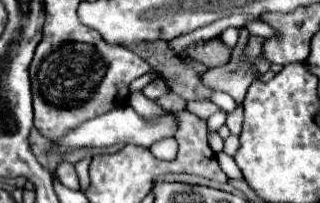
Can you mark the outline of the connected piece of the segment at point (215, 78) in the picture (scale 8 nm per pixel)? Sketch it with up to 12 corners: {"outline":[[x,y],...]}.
{"outline":[[249,33],[239,43],[225,67],[203,75],[203,85],[229,93],[237,107],[259,77],[245,57]]}

